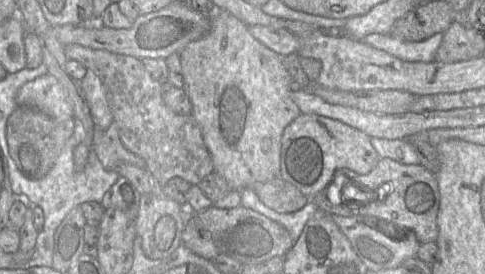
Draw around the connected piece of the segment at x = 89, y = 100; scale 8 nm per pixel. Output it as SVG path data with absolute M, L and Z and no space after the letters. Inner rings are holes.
M87 69L83 79L79 82L84 99L89 107L94 127L105 131L113 123L113 115L107 99L106 89L102 80Z

